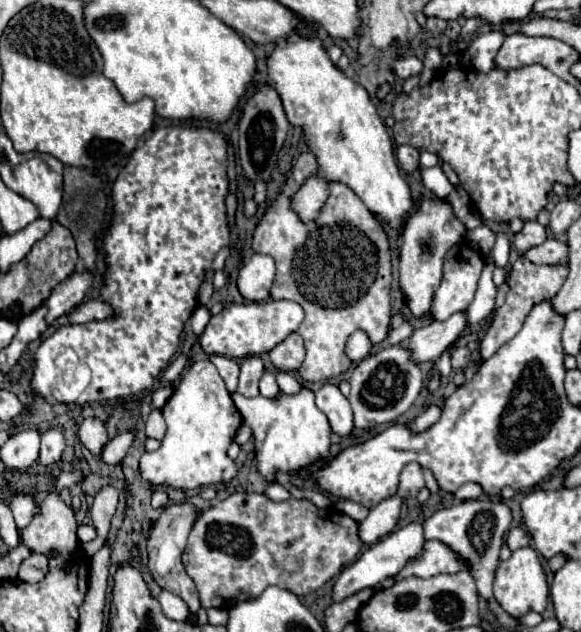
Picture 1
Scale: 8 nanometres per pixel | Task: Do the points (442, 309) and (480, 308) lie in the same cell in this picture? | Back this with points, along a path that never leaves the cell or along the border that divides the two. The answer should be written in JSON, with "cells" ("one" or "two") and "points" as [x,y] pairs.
{"cells":"two","points":[[466,312],[477,292],[481,273],[484,269],[484,258]]}

